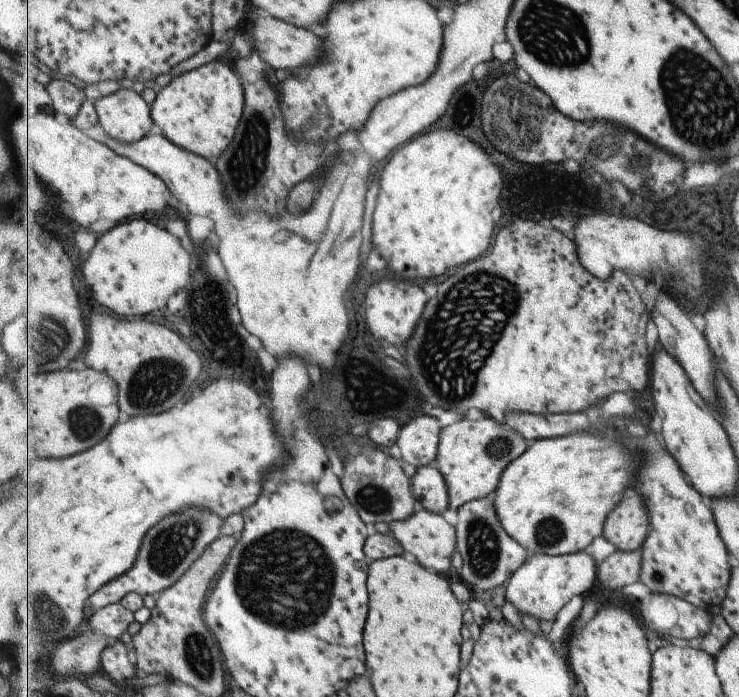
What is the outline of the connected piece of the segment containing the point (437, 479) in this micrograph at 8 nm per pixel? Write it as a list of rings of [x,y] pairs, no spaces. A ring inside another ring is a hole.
[[[436,464],[418,467],[412,485],[416,499],[427,510],[443,514],[450,509],[448,481]]]

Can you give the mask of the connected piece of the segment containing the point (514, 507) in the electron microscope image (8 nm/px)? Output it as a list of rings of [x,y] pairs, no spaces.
[[[577,433],[573,436],[562,436],[554,439],[539,439],[529,446],[528,450],[524,452],[518,459],[509,463],[508,468],[505,470],[503,479],[501,479],[500,486],[497,487],[496,493],[496,511],[500,516],[501,524],[505,530],[515,537],[527,550],[531,550],[533,555],[568,555],[571,553],[581,552],[589,546],[596,538],[604,535],[604,526],[607,523],[608,516],[615,508],[620,506],[620,502],[624,498],[625,486],[631,480],[631,454],[627,448],[619,446],[615,440],[611,438],[603,438],[603,436],[593,436],[595,433]]]

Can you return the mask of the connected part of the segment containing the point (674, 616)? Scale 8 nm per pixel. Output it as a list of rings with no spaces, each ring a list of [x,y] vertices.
[[[650,593],[639,601],[639,609],[646,627],[656,630],[661,636],[671,635],[673,638],[699,643],[712,630],[712,614],[709,614],[708,609],[699,608],[688,600],[673,595]]]

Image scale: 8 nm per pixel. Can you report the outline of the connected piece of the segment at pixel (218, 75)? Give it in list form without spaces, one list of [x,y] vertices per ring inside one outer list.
[[[213,61],[191,72],[182,71],[163,87],[152,102],[156,130],[177,146],[212,161],[233,142],[246,103],[244,84],[238,73],[223,62]]]

